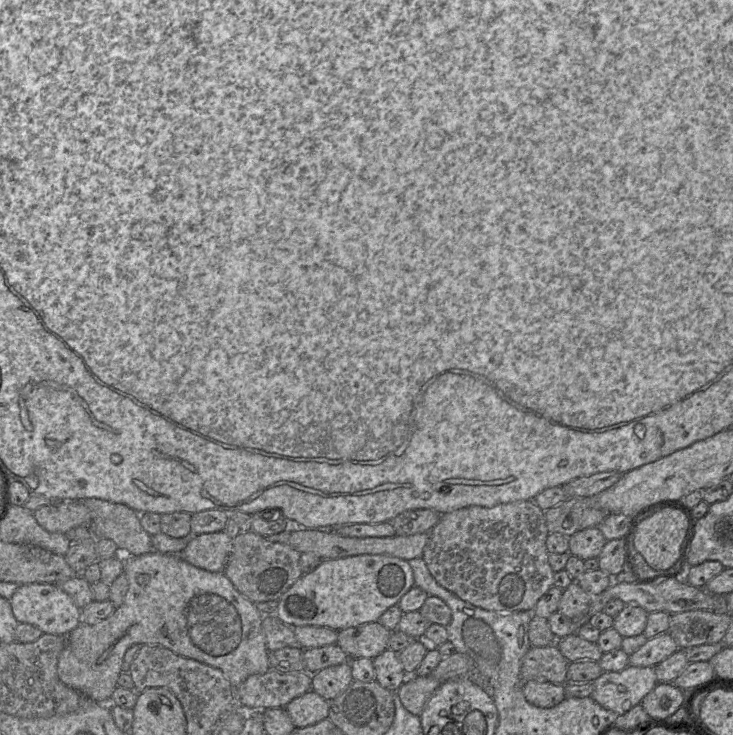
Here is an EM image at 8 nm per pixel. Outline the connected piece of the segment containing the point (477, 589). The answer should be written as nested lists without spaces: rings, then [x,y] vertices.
[[[533,500],[500,504],[491,508],[470,506],[442,514],[440,516],[438,522],[429,532],[429,539],[424,547],[421,558],[424,560],[429,572],[439,585],[474,606],[489,611],[533,612],[538,600],[549,590],[551,586],[553,586],[554,572],[548,562],[548,551],[546,547],[548,533],[549,531],[545,522],[544,511]]]

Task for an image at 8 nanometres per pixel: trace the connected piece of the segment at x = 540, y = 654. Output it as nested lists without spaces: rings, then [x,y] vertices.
[[[554,644],[531,647],[523,657],[520,675],[521,685],[530,680],[549,681],[555,684],[567,682],[568,660]]]

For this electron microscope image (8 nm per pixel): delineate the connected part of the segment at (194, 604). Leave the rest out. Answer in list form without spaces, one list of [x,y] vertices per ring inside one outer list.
[[[153,551],[139,556],[124,556],[123,573],[128,580],[123,603],[106,619],[96,624],[80,623],[67,635],[67,644],[58,656],[57,664],[58,677],[66,686],[99,704],[110,704],[124,654],[135,644],[160,645],[179,656],[217,668],[233,689],[238,688],[249,676],[264,674],[270,669],[269,651],[261,628],[263,614],[234,587],[223,572],[195,567],[177,554]]]

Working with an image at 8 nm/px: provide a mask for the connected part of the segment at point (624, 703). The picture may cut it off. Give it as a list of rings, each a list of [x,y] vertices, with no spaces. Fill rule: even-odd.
[[[628,665],[618,672],[603,672],[593,682],[591,698],[607,710],[622,715],[641,704],[643,698],[659,683],[654,667],[636,667]]]

